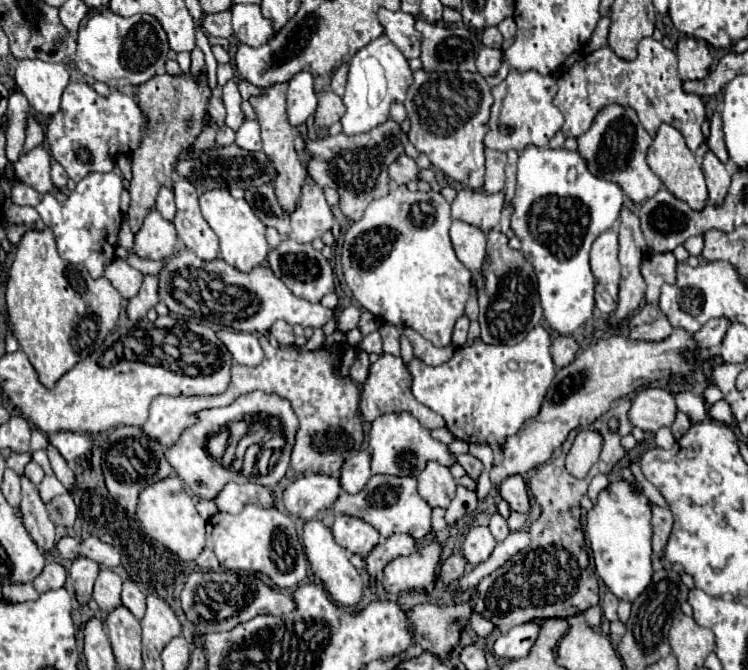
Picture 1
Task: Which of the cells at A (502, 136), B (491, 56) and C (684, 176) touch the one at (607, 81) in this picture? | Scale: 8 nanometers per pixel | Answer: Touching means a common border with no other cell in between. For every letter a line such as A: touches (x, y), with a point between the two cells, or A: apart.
A: touches (555, 105)
B: apart
C: touches (678, 131)

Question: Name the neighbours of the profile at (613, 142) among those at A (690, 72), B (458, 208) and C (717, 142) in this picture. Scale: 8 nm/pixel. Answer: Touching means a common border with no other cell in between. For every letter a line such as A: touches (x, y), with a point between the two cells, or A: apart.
A: apart
B: apart
C: apart

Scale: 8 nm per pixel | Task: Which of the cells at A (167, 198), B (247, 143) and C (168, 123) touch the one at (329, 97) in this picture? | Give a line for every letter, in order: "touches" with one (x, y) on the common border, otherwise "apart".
A: apart
B: apart
C: apart

